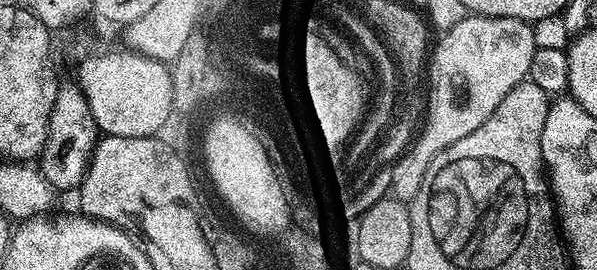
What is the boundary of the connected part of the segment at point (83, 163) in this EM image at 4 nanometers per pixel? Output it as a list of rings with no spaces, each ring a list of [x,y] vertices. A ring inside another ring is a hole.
[[[57,89],[56,103],[50,116],[48,125],[48,139],[38,159],[38,169],[53,191],[75,191],[80,181],[88,170],[88,159],[91,157],[92,148],[98,141],[96,121],[88,108],[88,101],[79,89]]]

